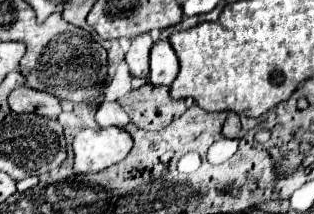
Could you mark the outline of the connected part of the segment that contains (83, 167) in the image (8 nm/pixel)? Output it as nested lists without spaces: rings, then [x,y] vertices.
[[[118,127],[84,129],[74,141],[74,173],[90,175],[122,161],[132,149],[132,137]]]

